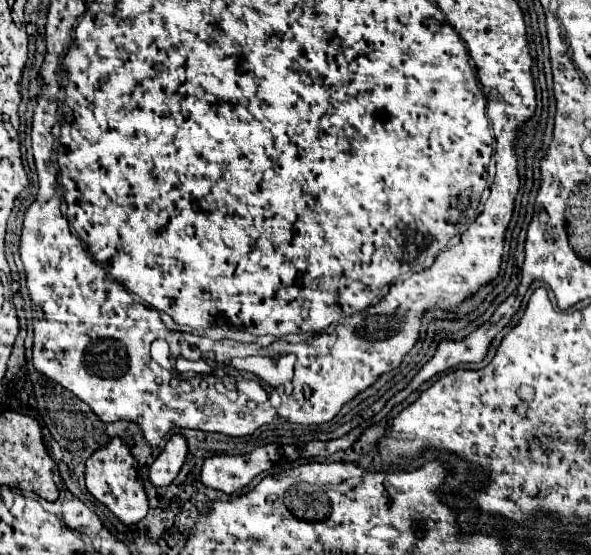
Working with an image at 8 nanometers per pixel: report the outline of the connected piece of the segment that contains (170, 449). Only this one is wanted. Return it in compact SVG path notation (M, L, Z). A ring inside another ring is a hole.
M172 434L160 456L150 466L148 478L154 486L168 486L180 472L188 454L188 442L182 434Z

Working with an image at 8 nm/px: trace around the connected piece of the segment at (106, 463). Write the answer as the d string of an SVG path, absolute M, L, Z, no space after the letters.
M112 438L106 446L98 448L86 462L86 488L88 492L106 504L114 516L118 516L124 524L140 522L148 512L148 496L144 490L142 474L138 460L132 458L130 446L126 446L120 438Z

